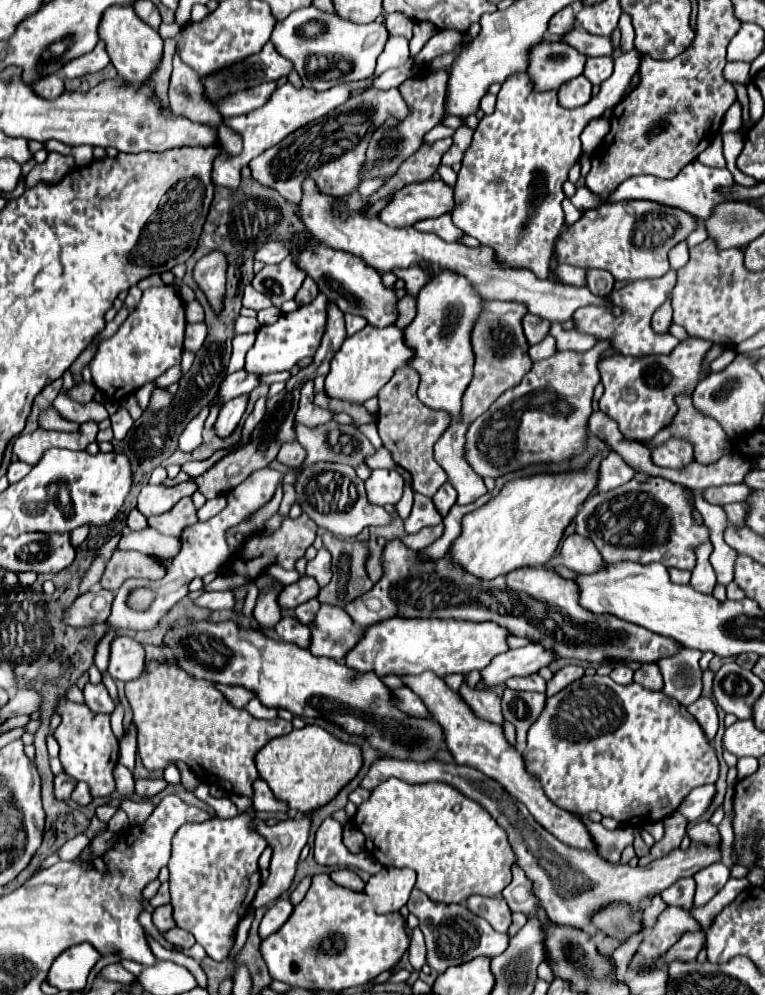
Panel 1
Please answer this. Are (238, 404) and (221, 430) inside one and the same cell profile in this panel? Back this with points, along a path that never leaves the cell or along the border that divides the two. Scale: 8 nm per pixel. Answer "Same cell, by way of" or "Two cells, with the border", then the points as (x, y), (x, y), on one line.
Same cell, by way of (236, 414)

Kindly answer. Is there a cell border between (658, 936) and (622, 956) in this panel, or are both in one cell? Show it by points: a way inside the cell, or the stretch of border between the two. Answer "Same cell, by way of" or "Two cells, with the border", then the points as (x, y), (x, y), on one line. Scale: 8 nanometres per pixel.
Two cells, with the border (638, 972), (635, 972), (631, 968), (630, 963), (631, 959), (633, 959), (635, 953), (637, 953), (641, 943), (643, 942), (645, 931)

